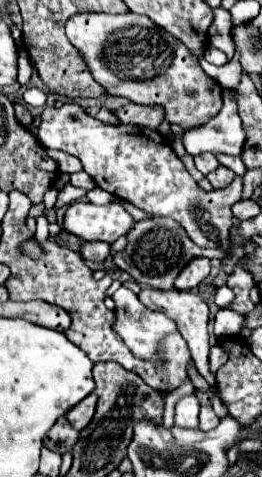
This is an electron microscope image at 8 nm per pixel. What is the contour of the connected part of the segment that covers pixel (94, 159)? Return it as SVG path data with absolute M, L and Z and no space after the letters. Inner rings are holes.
M65 103L59 109L47 107L41 113L37 137L43 147L59 149L81 159L83 171L93 177L97 187L155 217L175 219L199 247L231 247L231 205L243 195L243 177L235 175L225 189L213 189L207 193L195 183L183 161L173 153L171 145L159 131L133 125L103 125L77 103Z

